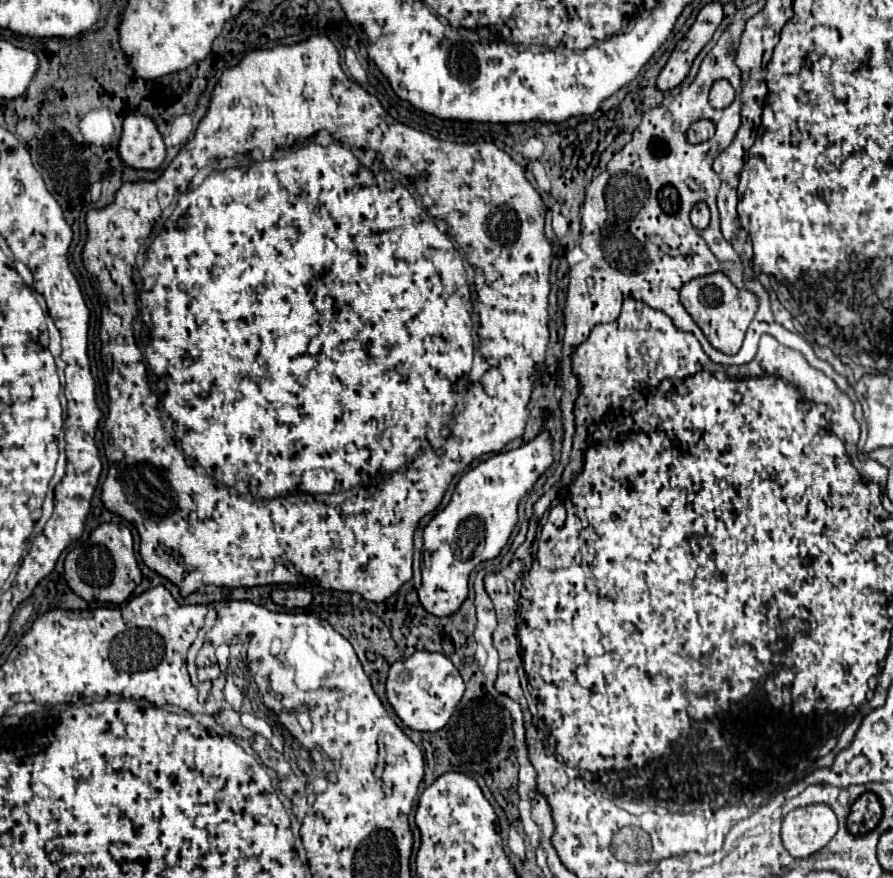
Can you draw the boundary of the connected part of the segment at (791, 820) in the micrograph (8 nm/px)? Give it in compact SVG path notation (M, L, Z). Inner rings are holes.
M827 804L795 808L783 818L783 846L795 858L819 852L837 832L837 816Z

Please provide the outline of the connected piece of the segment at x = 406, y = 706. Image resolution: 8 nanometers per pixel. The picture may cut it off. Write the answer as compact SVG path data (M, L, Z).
M415 652L407 660L395 662L387 676L387 700L391 708L407 728L417 732L441 730L449 722L463 692L465 684L459 670L445 654L439 652Z

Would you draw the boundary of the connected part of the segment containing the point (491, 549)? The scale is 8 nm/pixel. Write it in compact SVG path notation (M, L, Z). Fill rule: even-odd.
M543 424L543 428L541 428L541 432L531 440L531 442L527 442L527 444L523 444L523 446L519 446L519 448L515 448L515 450L509 450L509 452L505 452L505 454L495 454L495 456L491 456L489 460L485 460L485 462L479 462L475 468L471 468L469 472L465 472L463 476L461 476L461 480L459 480L459 484L457 484L457 488L455 488L455 492L453 492L453 496L451 496L451 502L441 510L441 512L437 512L431 520L429 520L429 524L425 526L425 550L429 550L431 552L431 562L429 562L429 566L425 566L423 568L423 586L419 588L419 600L421 600L421 604L423 604L423 608L427 610L427 612L431 612L431 614L435 614L435 616L451 616L453 612L457 612L457 608L465 602L465 598L467 598L467 580L469 580L469 574L471 574L471 570L479 564L479 562L483 562L483 560L489 560L489 558L495 558L501 550L503 550L503 546L507 544L507 540L509 540L509 536L511 536L511 530L515 528L515 524L517 524L517 506L519 506L519 502L521 502L521 498L533 488L533 484L537 482L537 478L549 468L553 464L553 446L551 446L551 434L549 434L549 430L545 428L545 424Z

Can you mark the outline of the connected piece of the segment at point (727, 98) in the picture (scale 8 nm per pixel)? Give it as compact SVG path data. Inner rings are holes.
M717 80L713 86L711 86L711 92L709 92L709 104L715 108L715 110L723 110L727 108L735 98L735 90L733 86L727 82L727 80Z

